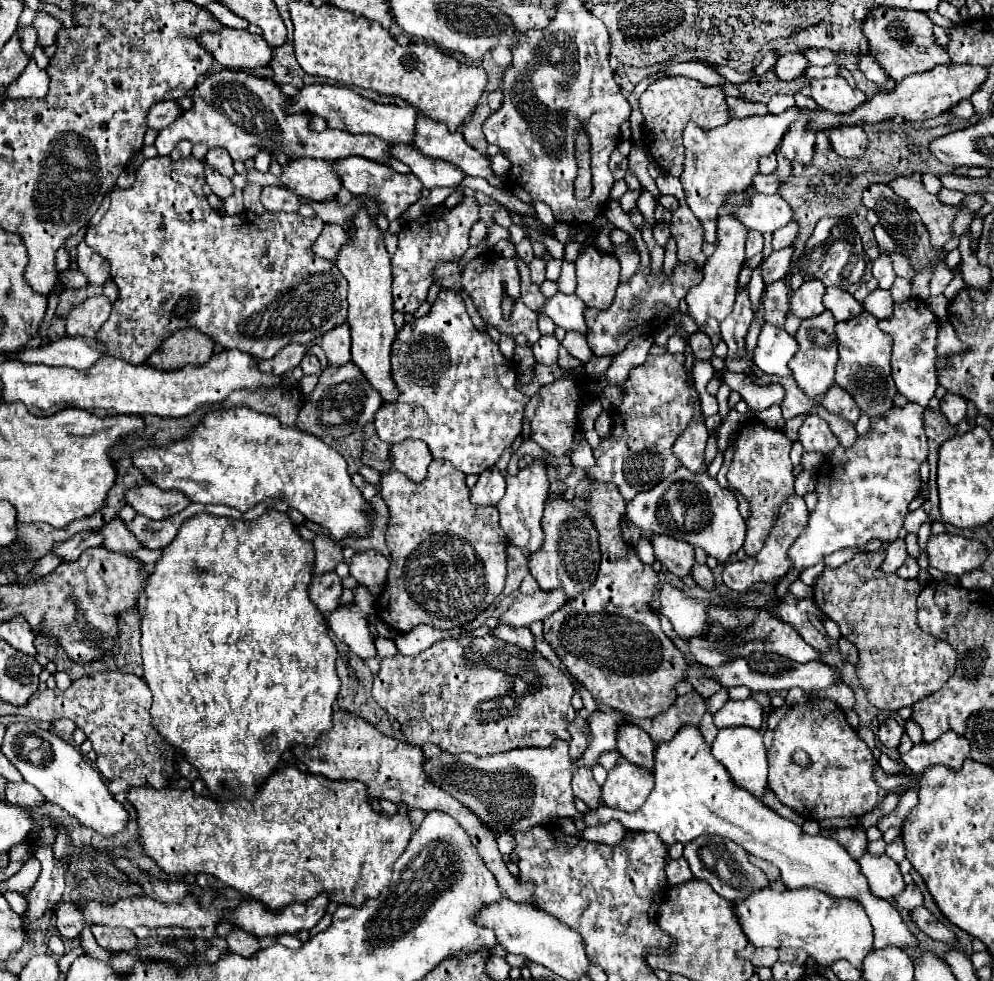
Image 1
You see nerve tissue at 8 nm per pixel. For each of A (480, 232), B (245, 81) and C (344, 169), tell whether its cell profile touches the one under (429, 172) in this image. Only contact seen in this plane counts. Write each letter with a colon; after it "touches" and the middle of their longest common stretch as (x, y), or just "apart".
A: apart
B: touches (390, 150)
C: touches (418, 178)

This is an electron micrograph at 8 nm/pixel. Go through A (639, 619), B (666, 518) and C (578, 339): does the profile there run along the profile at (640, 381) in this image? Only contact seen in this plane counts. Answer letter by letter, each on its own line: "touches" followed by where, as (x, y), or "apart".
A: touches (613, 484)
B: touches (655, 485)
C: apart

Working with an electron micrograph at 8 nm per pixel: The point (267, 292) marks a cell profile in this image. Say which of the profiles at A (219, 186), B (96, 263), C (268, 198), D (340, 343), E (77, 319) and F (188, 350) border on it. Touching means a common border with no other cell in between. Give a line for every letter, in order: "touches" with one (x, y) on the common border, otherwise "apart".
A: touches (204, 173)
B: touches (100, 255)
C: touches (282, 211)
D: touches (331, 329)
E: touches (105, 321)
F: touches (179, 331)

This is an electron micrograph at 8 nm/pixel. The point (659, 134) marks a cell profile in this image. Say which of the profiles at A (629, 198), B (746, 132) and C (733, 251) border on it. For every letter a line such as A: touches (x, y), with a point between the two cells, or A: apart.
A: apart
B: touches (701, 128)
C: apart

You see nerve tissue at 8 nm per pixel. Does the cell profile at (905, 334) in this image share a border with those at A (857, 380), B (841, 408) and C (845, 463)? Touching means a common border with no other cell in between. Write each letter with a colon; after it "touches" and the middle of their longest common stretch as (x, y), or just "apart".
A: touches (890, 354)
B: apart
C: touches (917, 404)

